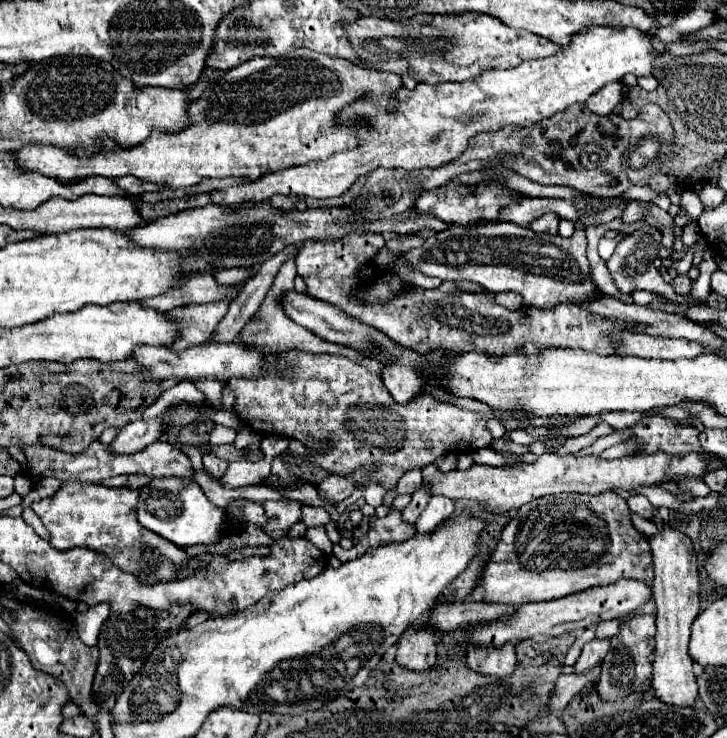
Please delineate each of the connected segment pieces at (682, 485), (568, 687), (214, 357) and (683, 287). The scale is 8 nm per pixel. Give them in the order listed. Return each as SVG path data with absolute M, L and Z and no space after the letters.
M681 477L677 487L689 497L707 497L711 493L707 483L705 481L697 481L697 477Z
M597 665L591 673L585 673L585 675L561 675L557 679L557 689L553 693L553 699L549 701L549 711L561 713L569 705L569 701L581 693L583 687L593 685L599 679L599 673L601 673L599 667L601 665Z
M209 343L209 345L197 345L191 347L187 351L183 351L181 355L173 353L167 347L151 347L151 345L143 345L135 351L133 357L141 371L147 371L151 379L169 379L169 377L177 377L177 379L201 379L201 377L215 377L221 383L227 383L231 377L253 377L261 373L261 361L263 357L255 351L255 349L245 349L237 343L229 343L229 345L217 345L217 343Z
M677 275L673 281L671 281L675 293L679 295L689 295L691 293L691 287L693 287L693 281L689 279L689 275Z

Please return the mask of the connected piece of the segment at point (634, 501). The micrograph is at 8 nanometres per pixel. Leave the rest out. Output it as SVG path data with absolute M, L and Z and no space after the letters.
M633 495L633 497L629 497L629 499L627 499L627 505L629 505L629 509L631 509L633 513L637 513L639 517L651 519L651 515L653 515L653 507L651 507L651 503L649 503L643 495Z

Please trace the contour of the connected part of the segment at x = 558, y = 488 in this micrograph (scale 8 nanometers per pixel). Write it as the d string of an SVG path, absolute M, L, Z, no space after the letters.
M653 453L653 455L629 455L615 461L603 461L595 455L587 457L559 457L559 455L541 455L535 463L521 463L515 467L485 467L485 465L471 465L469 469L449 471L443 473L435 465L421 469L423 485L429 487L431 495L443 495L449 499L473 499L489 513L507 513L519 509L521 505L531 503L537 497L557 495L557 493L601 493L613 489L637 489L637 487L651 487L659 481L671 481L679 475L699 475L703 477L707 471L707 459L697 453L689 453L685 457L673 457L667 453Z

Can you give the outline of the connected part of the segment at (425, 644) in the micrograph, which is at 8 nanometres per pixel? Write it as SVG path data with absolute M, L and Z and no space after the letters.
M409 629L397 643L397 659L409 671L429 671L437 665L433 629Z

